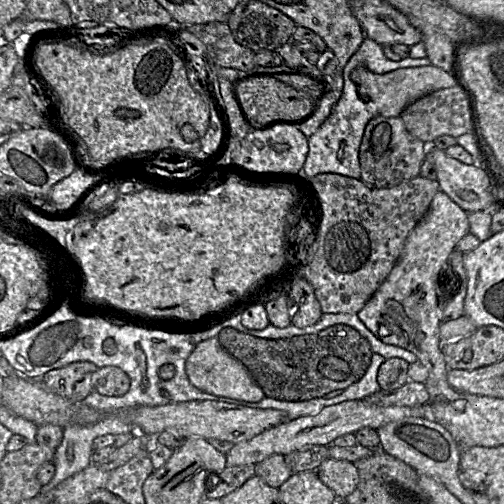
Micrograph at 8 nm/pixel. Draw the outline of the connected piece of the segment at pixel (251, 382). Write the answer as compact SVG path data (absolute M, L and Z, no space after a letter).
M217 336L199 343L188 357L185 368L191 384L205 393L246 402L259 402L265 397L248 369L220 345Z

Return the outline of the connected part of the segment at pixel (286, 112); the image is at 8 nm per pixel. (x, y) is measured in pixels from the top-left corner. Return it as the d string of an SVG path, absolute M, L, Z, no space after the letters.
M272 75L242 81L237 84L236 91L251 126L265 129L280 120L297 120L307 116L312 98L320 93L320 85L306 77Z

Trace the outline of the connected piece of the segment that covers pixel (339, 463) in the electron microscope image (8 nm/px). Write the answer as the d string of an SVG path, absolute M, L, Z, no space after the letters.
M328 457L316 473L320 480L330 488L338 500L343 500L352 494L359 483L358 469L354 463L347 460L336 460Z

